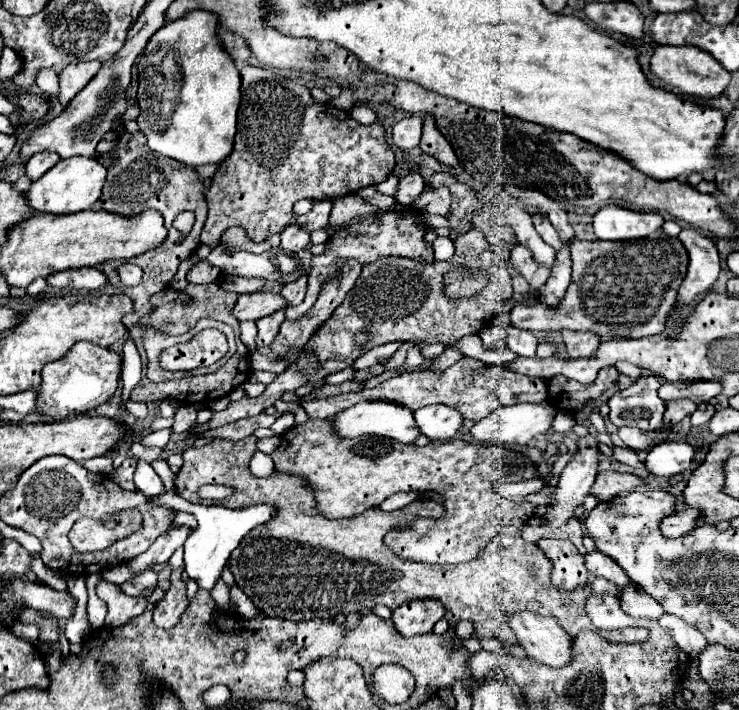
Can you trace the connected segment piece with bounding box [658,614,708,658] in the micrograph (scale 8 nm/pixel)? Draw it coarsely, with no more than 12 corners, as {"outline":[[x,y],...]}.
{"outline":[[664,614],[658,622],[688,656],[708,644],[702,632],[678,616]]}

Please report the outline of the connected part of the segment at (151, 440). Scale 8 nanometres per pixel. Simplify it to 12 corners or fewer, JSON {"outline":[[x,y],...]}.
{"outline":[[158,430],[144,436],[144,446],[164,446],[168,444],[172,430]]}

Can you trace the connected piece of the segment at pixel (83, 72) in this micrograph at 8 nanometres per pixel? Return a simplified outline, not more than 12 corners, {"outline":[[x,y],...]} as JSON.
{"outline":[[100,62],[68,64],[60,74],[58,102],[66,106],[96,76]]}

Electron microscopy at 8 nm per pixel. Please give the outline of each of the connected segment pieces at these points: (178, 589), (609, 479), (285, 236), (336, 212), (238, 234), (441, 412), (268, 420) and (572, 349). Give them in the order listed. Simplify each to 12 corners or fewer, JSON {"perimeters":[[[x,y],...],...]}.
{"perimeters":[[[182,568],[154,608],[154,624],[172,628],[182,616]],[[598,472],[592,494],[612,500],[646,484],[636,474]],[[298,222],[282,230],[280,246],[286,252],[300,252],[308,246],[310,234]],[[356,194],[334,200],[330,226],[340,228],[350,218],[378,216]],[[228,228],[222,242],[230,252],[248,250],[261,254],[270,250],[268,242],[248,240],[242,228]],[[442,404],[416,410],[420,434],[450,440],[462,426],[458,411]],[[261,413],[204,432],[202,438],[244,440],[258,428],[270,428],[276,418]],[[560,330],[570,356],[592,356],[600,344],[594,332]]]}

